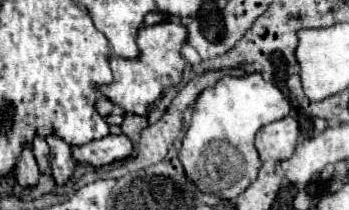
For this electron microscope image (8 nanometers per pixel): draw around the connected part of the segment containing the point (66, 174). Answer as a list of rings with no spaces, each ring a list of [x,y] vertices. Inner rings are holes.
[[[47,135],[45,141],[53,149],[53,161],[51,161],[53,179],[55,179],[55,183],[63,185],[69,181],[69,177],[73,175],[73,169],[75,169],[75,159],[71,155],[71,147],[57,135]]]

